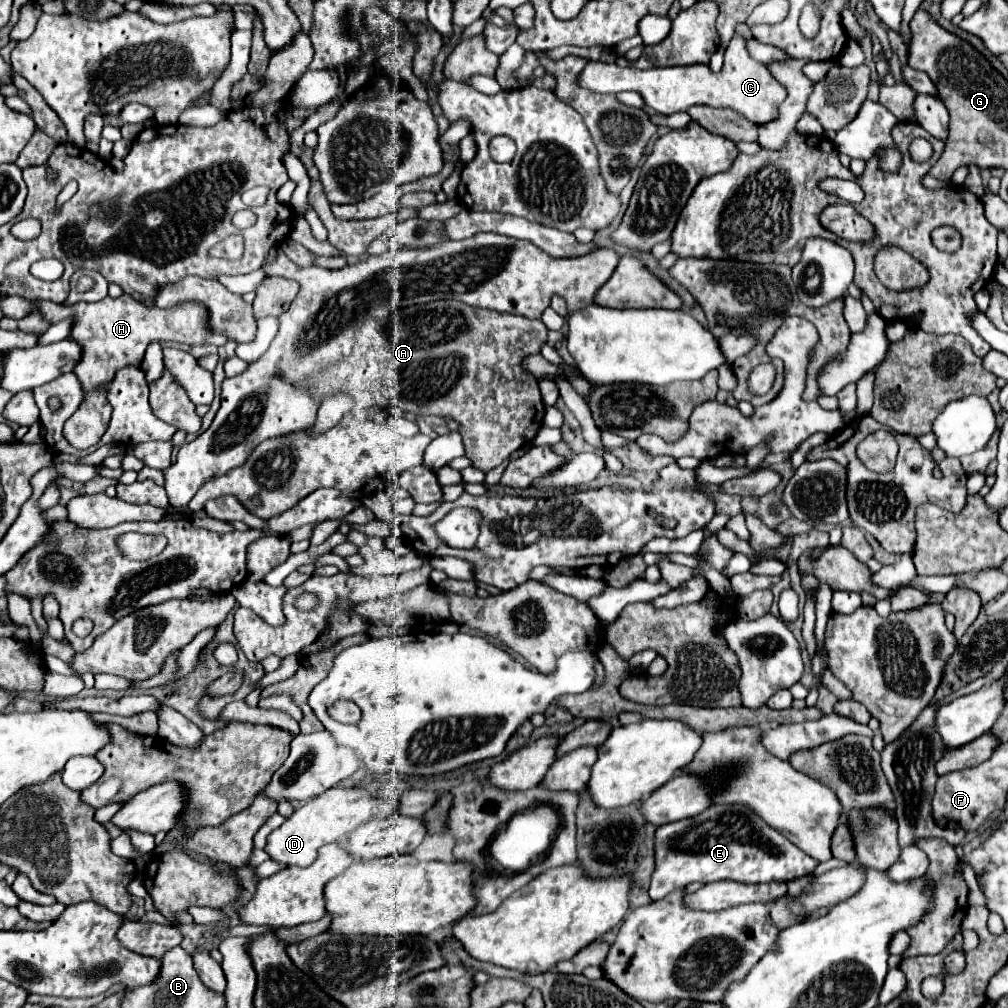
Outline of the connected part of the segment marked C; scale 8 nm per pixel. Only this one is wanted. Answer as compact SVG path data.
M734 36L726 48L724 66L720 72L712 72L708 64L692 64L690 68L650 68L638 70L632 66L588 62L584 72L578 76L578 86L590 92L616 94L624 90L638 92L646 106L658 114L672 114L678 110L688 110L694 104L706 104L714 108L732 108L744 114L754 124L768 124L774 120L778 106L786 98L786 88L770 76L764 64L754 62L746 54L746 44L742 36Z

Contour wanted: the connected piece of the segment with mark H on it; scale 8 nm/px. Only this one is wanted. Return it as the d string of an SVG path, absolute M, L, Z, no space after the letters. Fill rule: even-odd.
M122 294L120 298L104 298L98 302L76 302L72 306L66 304L54 304L54 302L42 302L42 316L50 320L50 324L58 324L60 320L74 318L74 324L70 328L72 340L78 340L82 344L82 360L74 366L74 372L78 374L78 380L84 390L84 400L64 424L64 438L78 450L94 446L100 436L104 434L112 408L106 400L104 386L114 380L116 372L132 362L140 362L144 358L144 352L148 344L158 342L182 342L188 346L194 344L214 344L222 346L228 342L226 336L210 334L208 332L208 312L204 306L186 302L170 310L162 308L146 308L138 300L134 300L130 294Z

